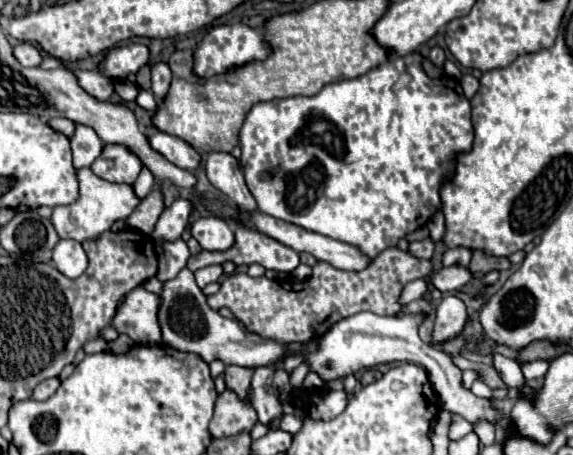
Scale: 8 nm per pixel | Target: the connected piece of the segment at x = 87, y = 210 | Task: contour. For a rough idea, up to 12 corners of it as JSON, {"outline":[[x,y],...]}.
{"outline":[[80,168],[80,198],[56,206],[60,238],[96,238],[140,204],[130,184]]}

